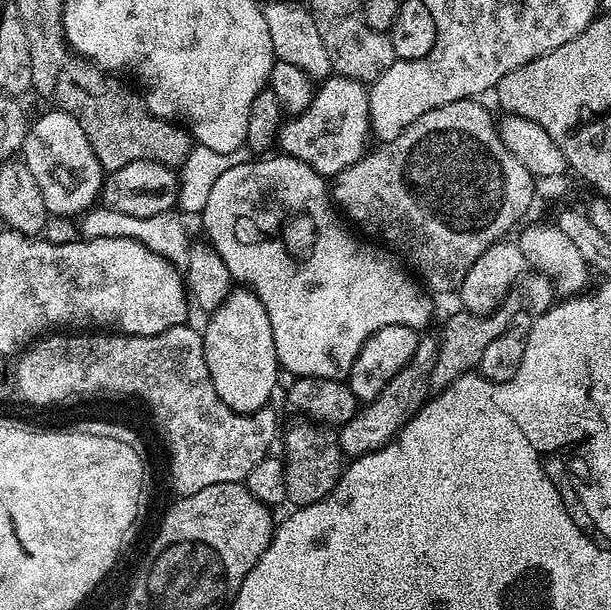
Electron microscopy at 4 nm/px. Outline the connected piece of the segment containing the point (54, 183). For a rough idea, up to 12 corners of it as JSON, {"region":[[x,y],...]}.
{"region":[[70,113],[28,125],[19,154],[46,213],[76,217],[105,171]]}

